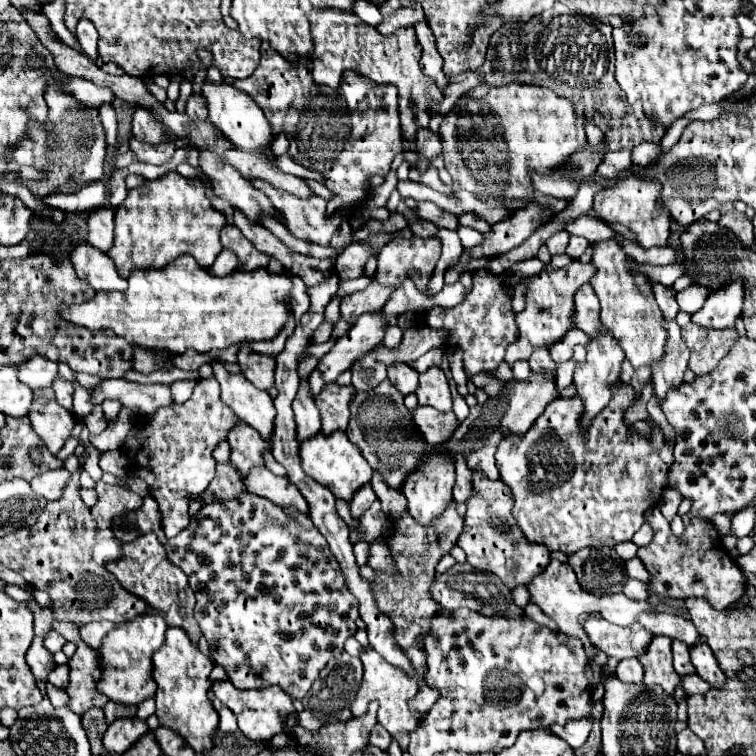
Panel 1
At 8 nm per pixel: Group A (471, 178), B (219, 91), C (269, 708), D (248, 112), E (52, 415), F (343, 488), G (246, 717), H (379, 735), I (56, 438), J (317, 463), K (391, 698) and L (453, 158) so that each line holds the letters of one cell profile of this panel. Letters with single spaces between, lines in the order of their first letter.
A L
B D
C G
E I
F J
H
K

